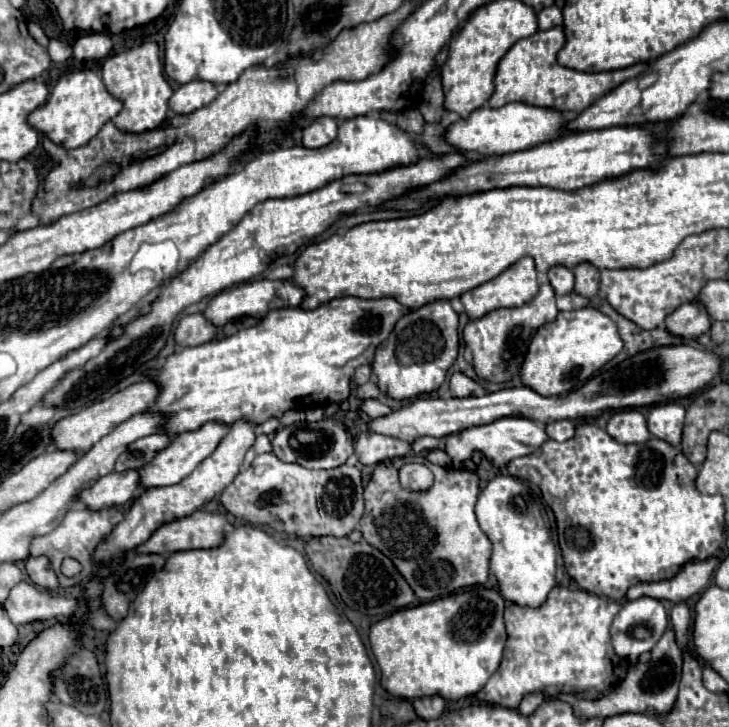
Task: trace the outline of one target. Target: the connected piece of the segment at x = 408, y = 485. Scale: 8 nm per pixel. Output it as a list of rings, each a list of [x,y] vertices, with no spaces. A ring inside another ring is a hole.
[[[404,464],[400,468],[400,484],[404,486],[404,490],[428,490],[428,486],[432,486],[434,476],[432,472],[424,466],[424,464]]]

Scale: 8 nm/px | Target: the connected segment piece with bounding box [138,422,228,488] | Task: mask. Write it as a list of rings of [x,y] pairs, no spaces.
[[[208,422],[204,424],[200,430],[194,432],[184,432],[174,436],[174,440],[170,442],[168,448],[164,448],[160,454],[156,454],[156,458],[152,462],[148,462],[148,466],[142,466],[138,470],[140,474],[140,486],[142,488],[156,488],[156,486],[168,486],[168,484],[178,484],[182,478],[186,478],[206,456],[210,456],[214,452],[214,448],[218,446],[218,442],[226,436],[228,426],[226,424],[218,424],[218,422]]]

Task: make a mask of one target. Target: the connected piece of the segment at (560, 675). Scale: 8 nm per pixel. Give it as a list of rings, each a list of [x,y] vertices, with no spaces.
[[[554,586],[546,602],[538,608],[524,608],[518,604],[510,604],[504,612],[504,622],[508,632],[504,658],[498,670],[486,682],[486,686],[476,694],[478,700],[484,700],[488,704],[500,704],[506,708],[518,708],[522,696],[536,690],[542,690],[546,694],[558,694],[558,692],[586,694],[590,696],[590,700],[604,696],[626,676],[628,668],[628,664],[620,656],[616,656],[610,642],[610,624],[618,612],[620,604],[614,600],[600,598],[586,590],[570,590],[564,586]]]

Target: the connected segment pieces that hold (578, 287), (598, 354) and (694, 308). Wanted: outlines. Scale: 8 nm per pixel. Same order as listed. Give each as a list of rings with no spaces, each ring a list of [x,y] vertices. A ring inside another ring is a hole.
[[[582,262],[578,266],[572,268],[574,276],[576,276],[576,284],[574,284],[574,292],[586,298],[592,298],[598,294],[598,284],[600,284],[600,272],[596,266],[592,266],[590,262]]]
[[[596,308],[560,312],[554,322],[544,324],[532,336],[528,354],[520,366],[520,380],[542,396],[562,396],[580,388],[596,370],[622,350],[616,324]]]
[[[700,302],[682,304],[678,310],[668,314],[666,330],[680,338],[698,338],[710,330],[710,316]]]

